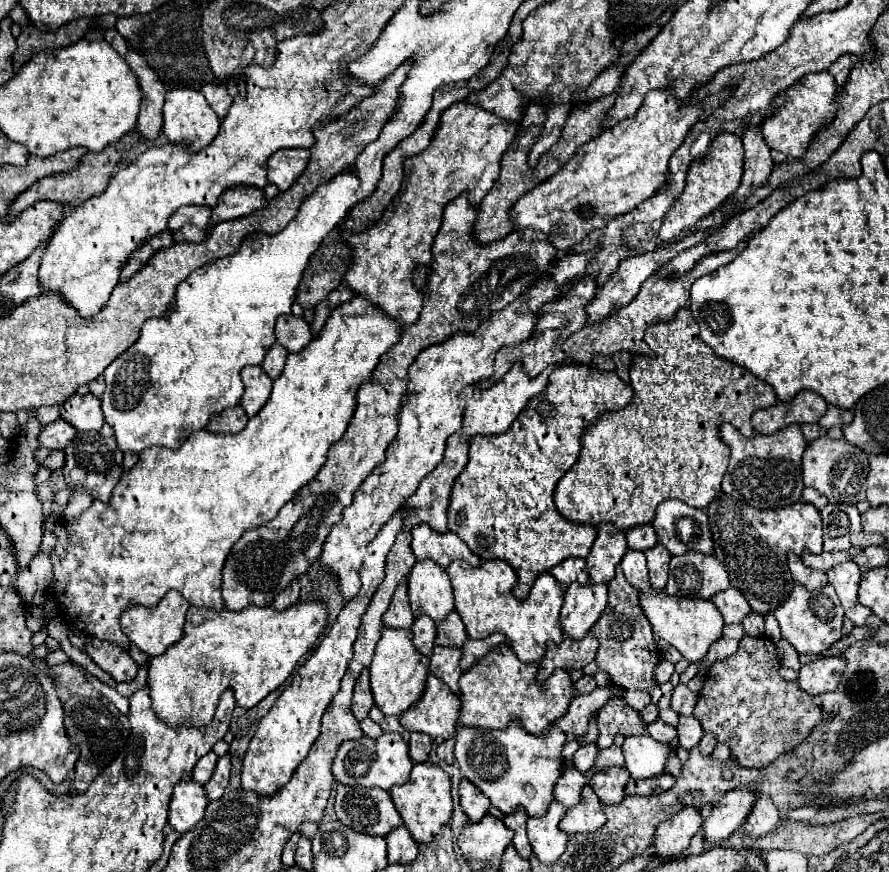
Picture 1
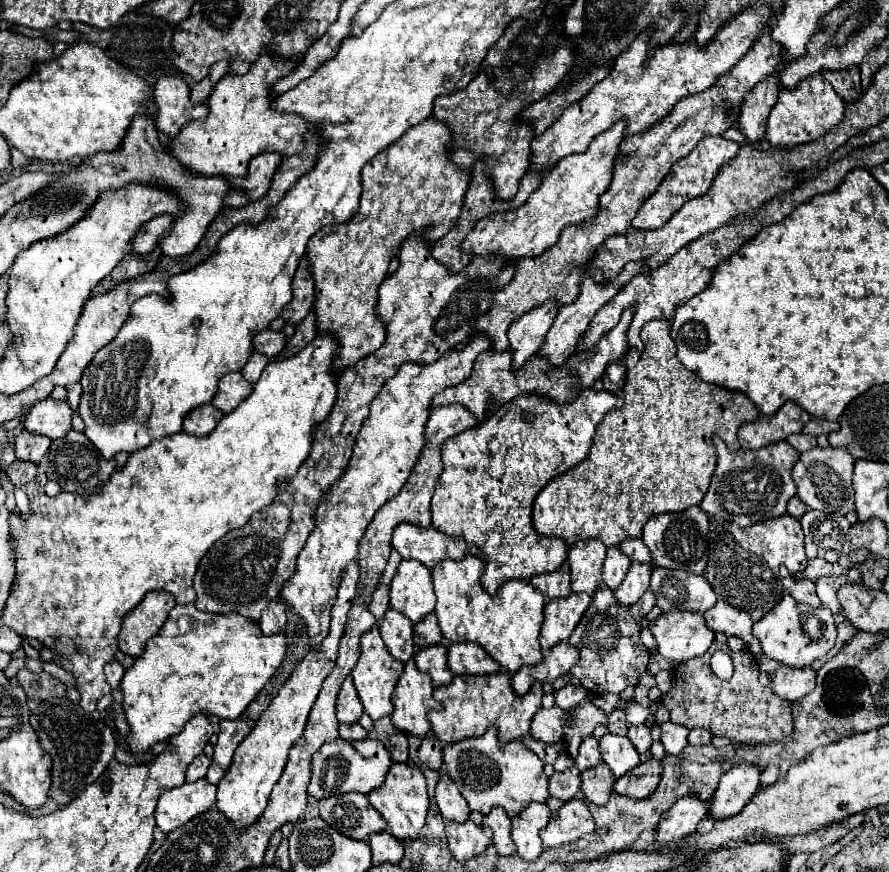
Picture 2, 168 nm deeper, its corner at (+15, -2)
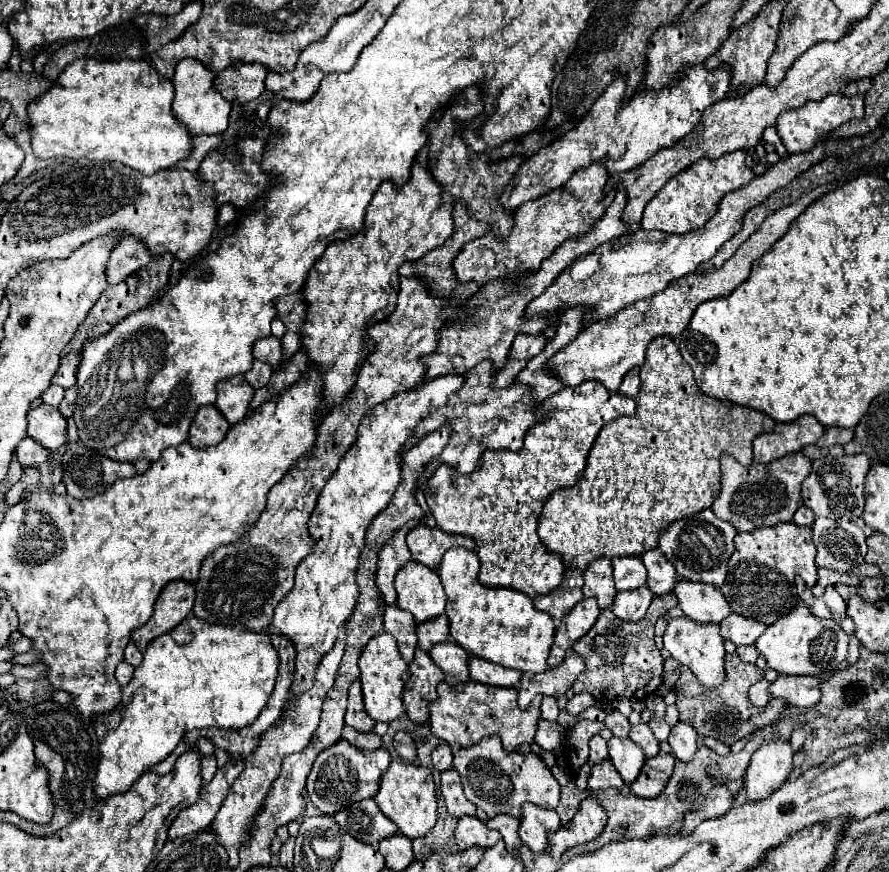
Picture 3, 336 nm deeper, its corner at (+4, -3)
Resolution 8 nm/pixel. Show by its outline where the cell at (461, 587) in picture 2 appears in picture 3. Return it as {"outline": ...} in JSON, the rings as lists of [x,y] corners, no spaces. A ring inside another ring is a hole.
{"outline":[[[456,547],[448,551],[438,569],[440,581],[448,595],[446,615],[450,619],[450,637],[470,655],[484,657],[492,663],[544,673],[548,669],[548,653],[554,641],[554,621],[544,611],[532,607],[532,599],[512,589],[490,589],[478,581],[480,559],[474,551]]]}

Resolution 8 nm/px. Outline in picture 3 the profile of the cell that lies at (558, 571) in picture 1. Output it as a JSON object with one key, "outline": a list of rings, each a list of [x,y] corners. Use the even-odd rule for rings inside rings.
{"outline":[[[566,569],[562,583],[548,595],[538,595],[534,605],[540,611],[550,613],[554,619],[564,617],[582,599],[582,571]]]}

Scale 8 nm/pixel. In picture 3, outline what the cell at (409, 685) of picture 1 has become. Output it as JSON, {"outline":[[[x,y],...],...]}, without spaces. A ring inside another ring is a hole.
{"outline":[[[388,633],[372,637],[368,645],[364,647],[358,665],[360,665],[360,683],[362,683],[364,705],[366,705],[368,715],[374,721],[384,721],[384,723],[398,719],[406,711],[404,701],[402,701],[402,689],[408,677],[408,665],[398,653],[396,639]],[[402,675],[404,675],[404,683],[402,683]]]}

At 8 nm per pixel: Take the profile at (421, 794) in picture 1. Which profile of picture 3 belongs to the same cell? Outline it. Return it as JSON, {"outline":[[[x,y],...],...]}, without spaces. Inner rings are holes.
{"outline":[[[394,759],[384,773],[384,779],[380,783],[380,791],[376,793],[374,801],[378,803],[380,811],[392,819],[400,833],[404,833],[408,839],[424,837],[436,823],[436,789],[432,781],[432,773],[426,767],[406,763],[402,759]]]}

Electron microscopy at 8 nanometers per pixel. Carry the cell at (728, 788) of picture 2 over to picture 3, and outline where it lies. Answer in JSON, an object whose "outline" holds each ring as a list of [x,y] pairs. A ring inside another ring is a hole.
{"outline":[[[786,741],[764,743],[750,759],[744,775],[744,791],[750,803],[772,795],[792,771],[794,751]]]}

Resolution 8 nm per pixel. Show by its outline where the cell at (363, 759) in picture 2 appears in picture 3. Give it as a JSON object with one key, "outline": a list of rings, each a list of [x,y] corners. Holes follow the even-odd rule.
{"outline":[[[340,739],[336,745],[324,749],[316,757],[314,767],[308,775],[306,793],[322,813],[332,815],[344,807],[350,807],[356,801],[374,797],[384,771],[388,771],[390,761],[392,761],[390,753],[384,747],[374,749],[374,751],[364,751],[364,749],[352,747],[352,743],[348,743],[348,741]]]}

